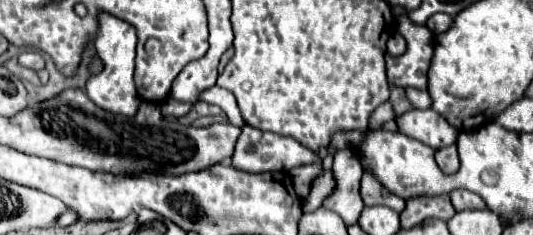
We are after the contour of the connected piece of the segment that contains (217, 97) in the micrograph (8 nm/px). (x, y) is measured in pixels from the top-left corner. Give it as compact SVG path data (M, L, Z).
M214 85L199 95L199 101L218 105L226 113L233 125L240 128L245 125L236 99L230 91Z

